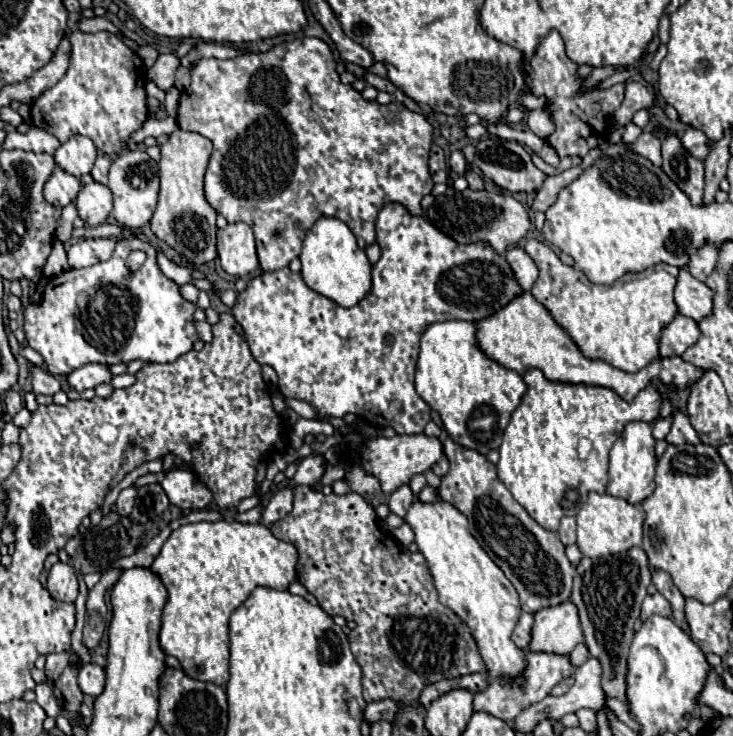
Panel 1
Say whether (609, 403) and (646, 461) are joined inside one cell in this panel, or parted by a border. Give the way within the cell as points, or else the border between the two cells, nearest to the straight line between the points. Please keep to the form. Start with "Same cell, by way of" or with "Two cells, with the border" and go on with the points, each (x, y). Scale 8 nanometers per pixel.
Two cells, with the border (606, 493), (609, 480), (609, 453), (614, 442), (621, 436), (624, 428), (629, 423), (647, 422), (651, 424)

